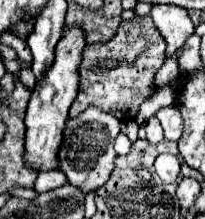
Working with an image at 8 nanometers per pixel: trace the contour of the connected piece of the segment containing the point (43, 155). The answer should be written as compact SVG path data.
M65 30L59 44L55 46L55 60L53 64L45 70L43 78L37 82L33 88L29 106L27 106L27 116L25 116L25 126L27 126L27 162L35 166L37 170L55 170L59 168L55 154L59 152L59 142L61 142L61 132L67 122L69 108L75 100L77 86L79 86L79 76L77 76L77 66L81 62L83 54L83 30Z

